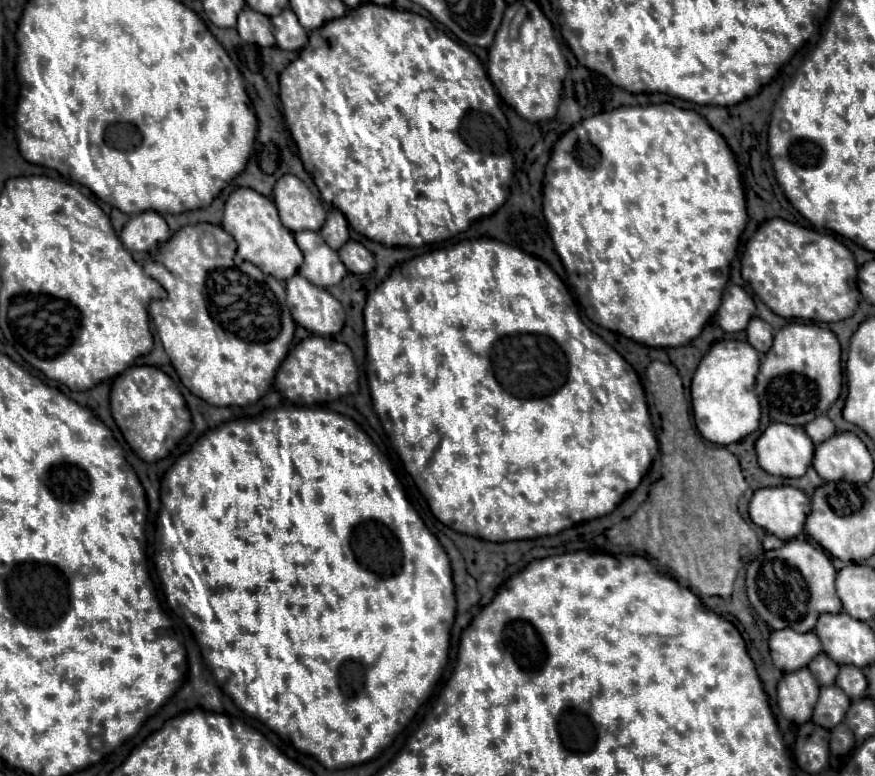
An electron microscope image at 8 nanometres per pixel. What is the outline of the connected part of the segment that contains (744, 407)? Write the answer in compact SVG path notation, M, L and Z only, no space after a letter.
M717 341L701 359L691 383L691 403L697 429L707 441L717 445L737 443L759 427L761 407L755 393L757 371L759 355L747 341Z

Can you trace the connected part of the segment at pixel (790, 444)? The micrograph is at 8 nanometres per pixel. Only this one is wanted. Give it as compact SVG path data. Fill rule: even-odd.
M771 423L755 443L759 465L779 477L801 477L813 459L813 441L803 427Z

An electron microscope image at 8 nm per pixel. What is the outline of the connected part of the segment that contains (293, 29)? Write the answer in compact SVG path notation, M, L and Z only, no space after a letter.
M283 9L283 13L271 17L271 23L273 23L273 35L277 41L277 47L287 51L299 51L307 43L307 33L299 25L291 9Z

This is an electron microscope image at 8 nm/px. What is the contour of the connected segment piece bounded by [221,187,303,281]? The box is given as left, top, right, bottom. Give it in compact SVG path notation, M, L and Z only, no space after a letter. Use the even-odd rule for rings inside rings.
M239 187L229 195L221 227L237 243L237 261L251 261L253 265L263 269L263 273L271 273L279 281L293 277L303 263L303 253L299 253L299 245L295 245L293 233L279 221L275 203L253 189Z

